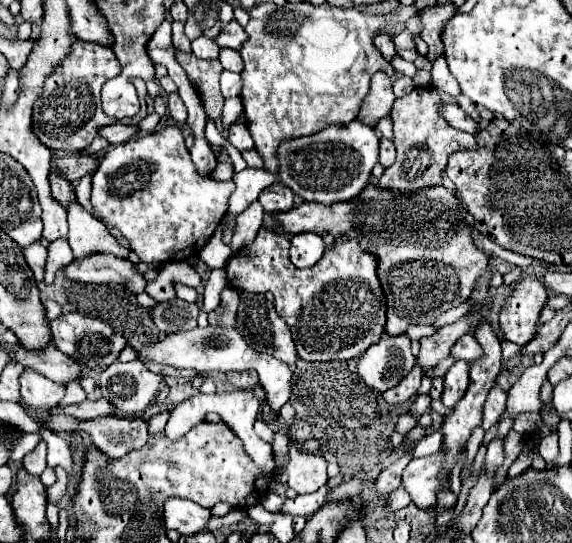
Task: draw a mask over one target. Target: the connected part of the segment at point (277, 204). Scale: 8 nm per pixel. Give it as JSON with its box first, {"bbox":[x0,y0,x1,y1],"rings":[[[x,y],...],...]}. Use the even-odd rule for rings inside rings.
{"bbox":[259,183,293,213],"rings":[[[273,183],[269,187],[265,187],[259,195],[259,201],[265,209],[265,213],[281,213],[281,211],[289,211],[291,205],[293,205],[293,191],[285,185],[279,185],[279,183]]]}

